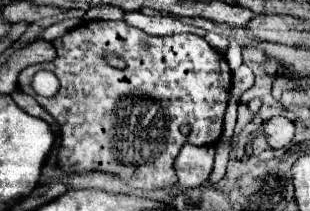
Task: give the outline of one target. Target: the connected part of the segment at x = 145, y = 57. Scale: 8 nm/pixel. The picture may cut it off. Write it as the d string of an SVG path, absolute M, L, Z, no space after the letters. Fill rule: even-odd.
M84 21L52 43L58 53L56 59L26 67L18 77L18 87L32 95L62 125L62 147L58 153L58 165L62 169L78 173L84 169L116 173L130 179L134 189L166 187L176 183L172 163L182 145L214 145L220 139L232 71L224 53L212 49L206 39L192 33L154 37L126 21ZM106 55L124 59L126 67L112 67L106 61ZM40 69L48 69L60 79L60 89L54 97L40 97L32 89L32 77ZM180 125L188 125L190 133L182 135Z

